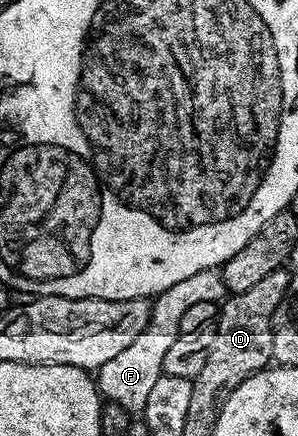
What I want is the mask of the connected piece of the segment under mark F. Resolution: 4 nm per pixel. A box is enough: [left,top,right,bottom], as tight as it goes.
[95,269,226,415]

